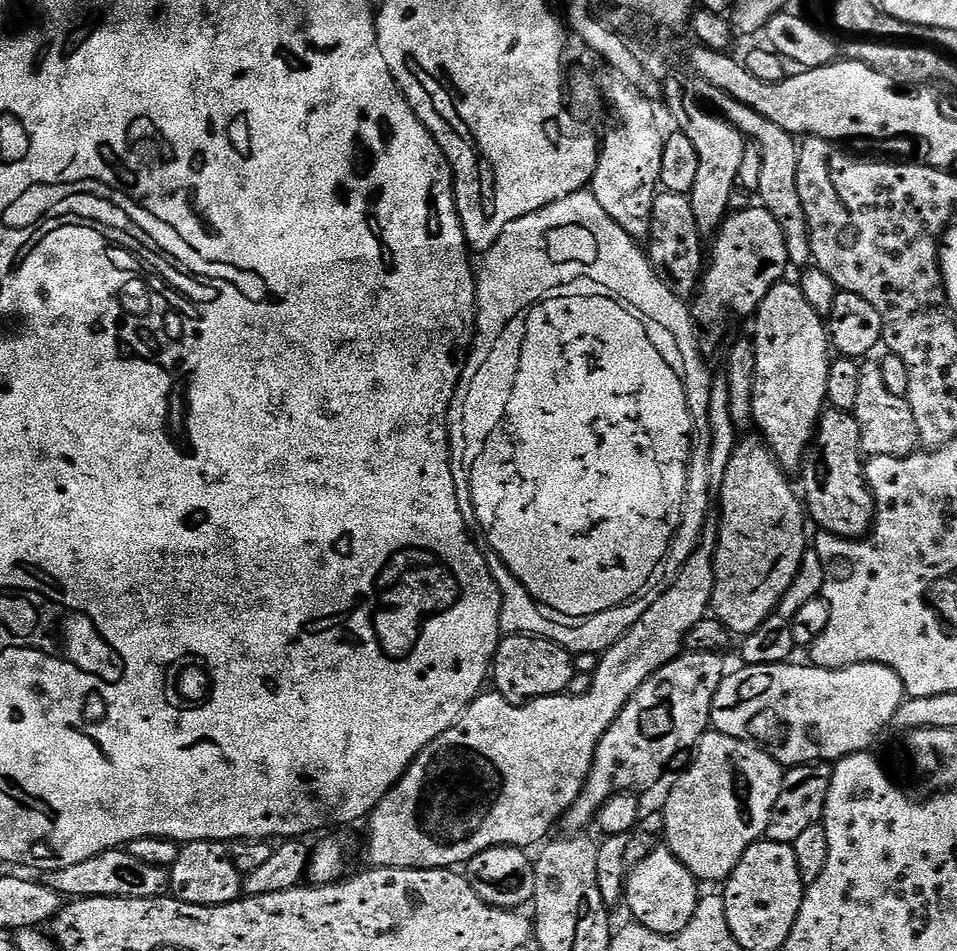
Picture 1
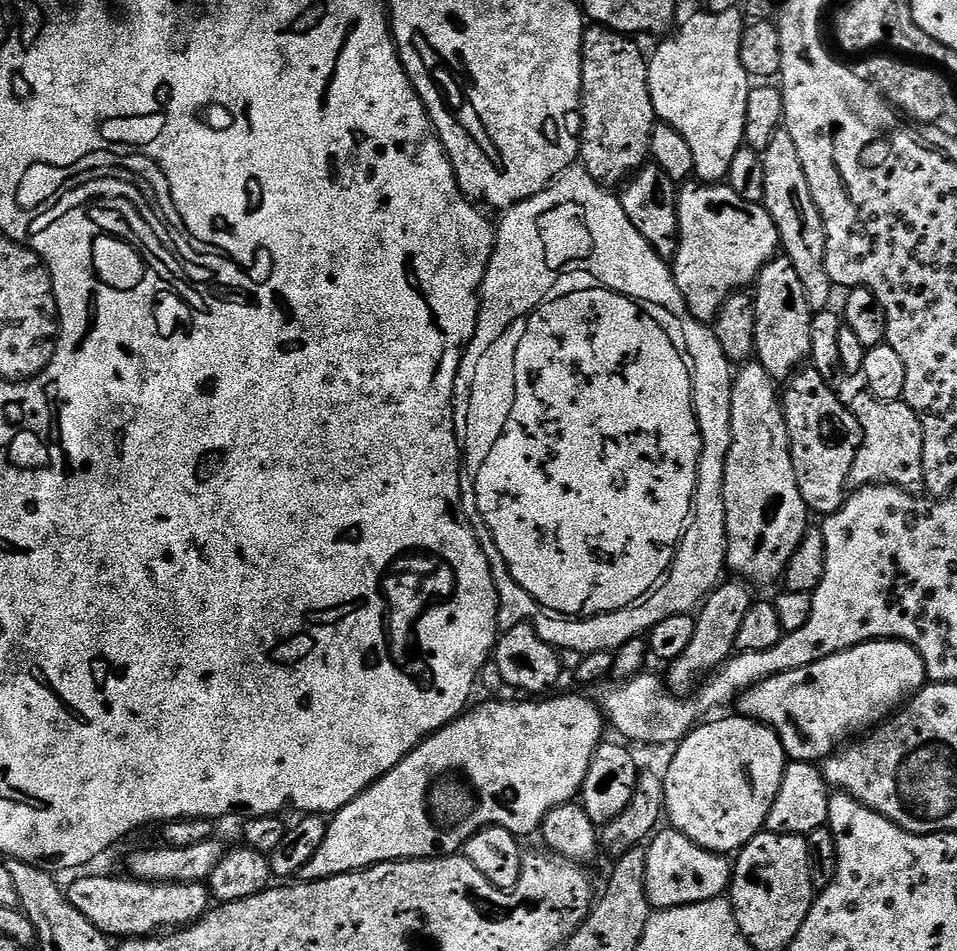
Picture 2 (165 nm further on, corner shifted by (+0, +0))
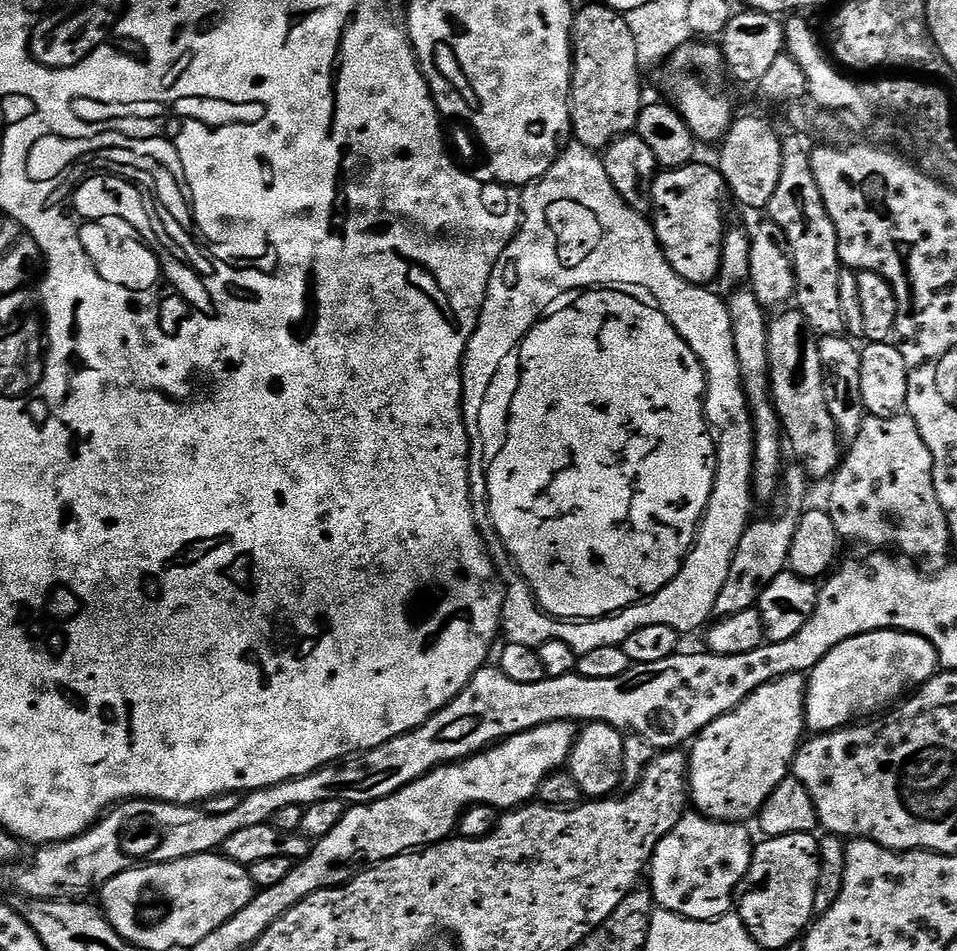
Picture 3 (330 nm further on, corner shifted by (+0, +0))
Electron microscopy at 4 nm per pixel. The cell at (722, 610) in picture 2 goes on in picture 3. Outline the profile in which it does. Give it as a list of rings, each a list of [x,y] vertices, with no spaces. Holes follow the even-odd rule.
[[[785,467],[782,473],[780,490],[774,497],[776,513],[765,520],[753,519],[742,534],[742,542],[738,542],[738,550],[730,562],[726,586],[722,586],[722,594],[718,594],[715,611],[717,617],[742,614],[742,610],[757,607],[764,593],[764,585],[774,582],[774,578],[778,578],[778,574],[788,568],[790,542],[794,542],[794,530],[800,521],[800,513],[805,511],[809,503],[810,478],[804,473],[803,467],[795,467]]]

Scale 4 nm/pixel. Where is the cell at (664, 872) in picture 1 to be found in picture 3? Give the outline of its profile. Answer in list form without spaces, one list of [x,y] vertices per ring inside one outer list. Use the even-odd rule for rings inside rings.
[[[695,810],[685,811],[683,818],[658,842],[652,852],[650,891],[653,901],[663,911],[691,920],[716,920],[733,911],[734,901],[744,876],[750,870],[754,839],[743,823],[727,824],[701,816]]]

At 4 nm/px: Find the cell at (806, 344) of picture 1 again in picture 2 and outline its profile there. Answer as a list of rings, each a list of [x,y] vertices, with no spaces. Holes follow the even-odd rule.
[[[777,255],[775,260],[760,271],[760,277],[754,285],[754,299],[756,301],[755,359],[777,382],[787,381],[812,355],[810,326],[814,315],[806,302],[806,290],[802,290],[798,270],[794,270],[787,256]]]

